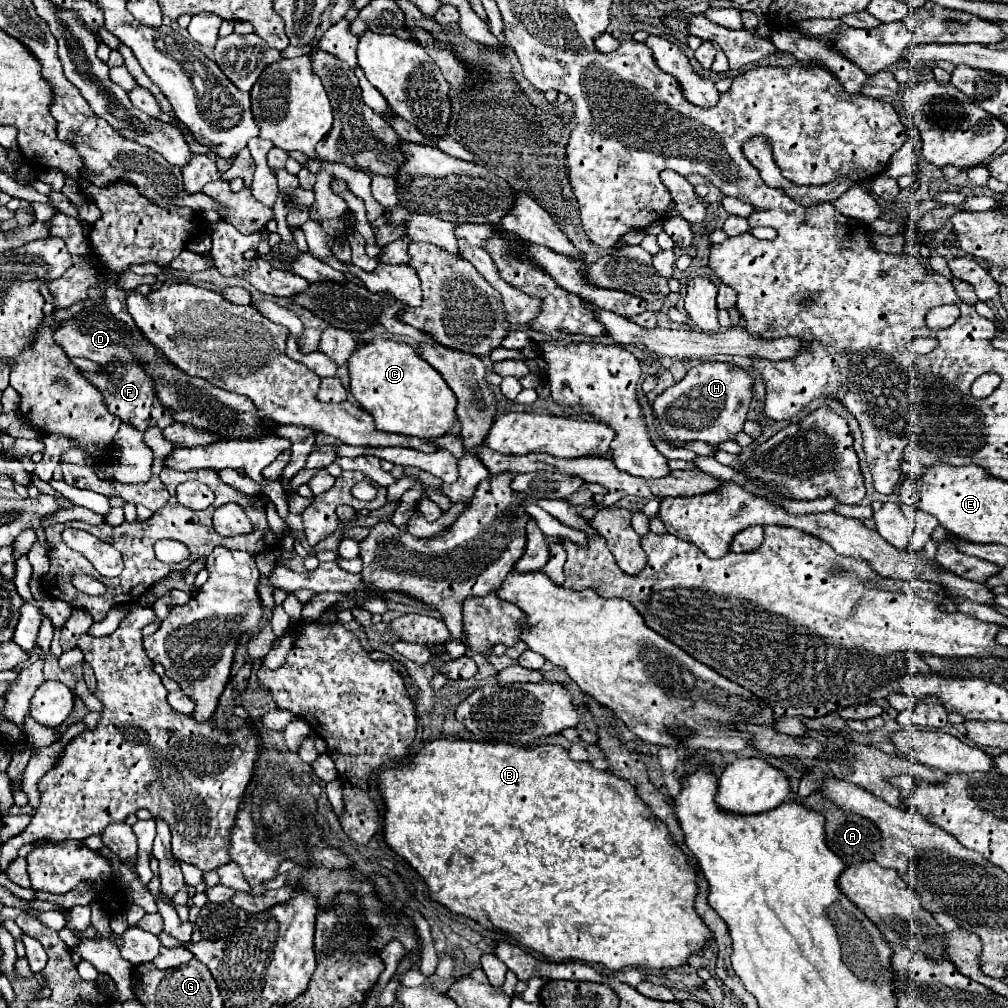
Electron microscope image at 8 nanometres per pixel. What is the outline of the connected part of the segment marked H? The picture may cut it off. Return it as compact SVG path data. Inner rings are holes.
M706 362L688 370L688 374L656 396L652 410L660 422L662 434L670 442L702 440L720 444L734 440L742 432L748 408L752 402L752 378L742 368L730 368L720 362L718 368L706 368Z

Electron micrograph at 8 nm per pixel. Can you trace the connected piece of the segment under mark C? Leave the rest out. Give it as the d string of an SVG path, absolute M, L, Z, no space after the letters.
M374 338L352 352L348 370L352 396L372 414L378 430L416 438L438 438L452 432L456 424L456 396L416 348L396 340Z

